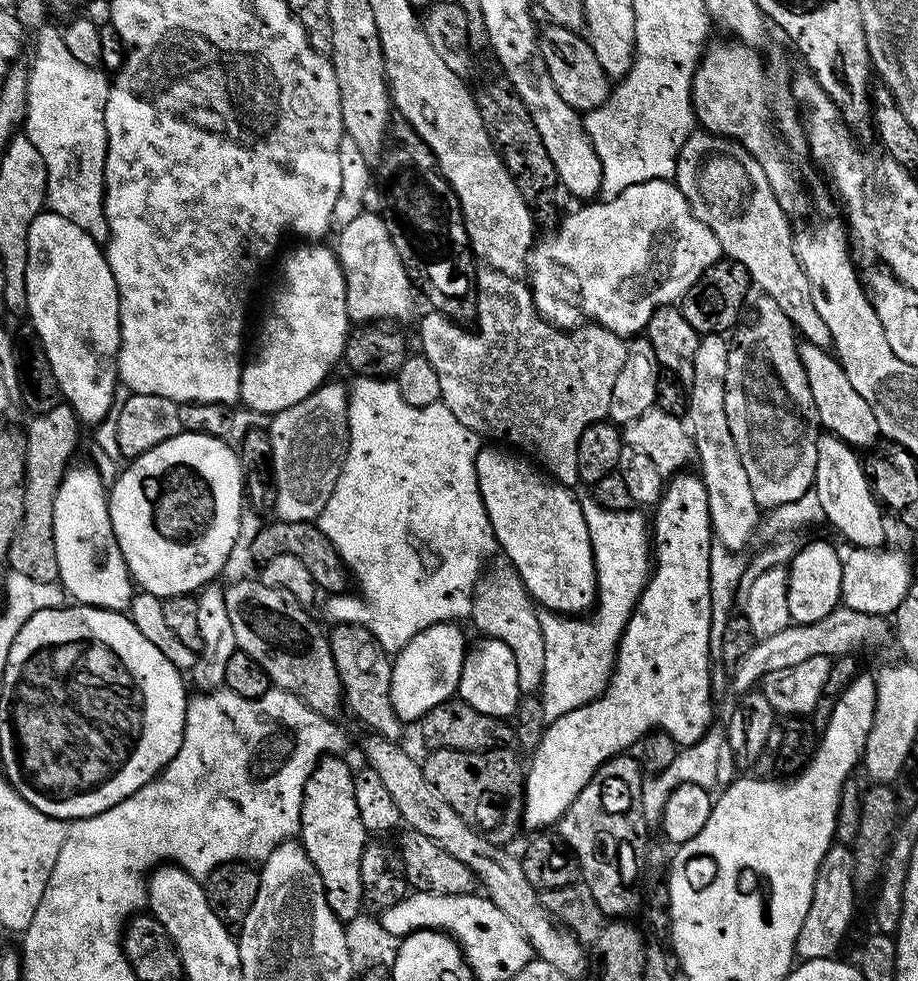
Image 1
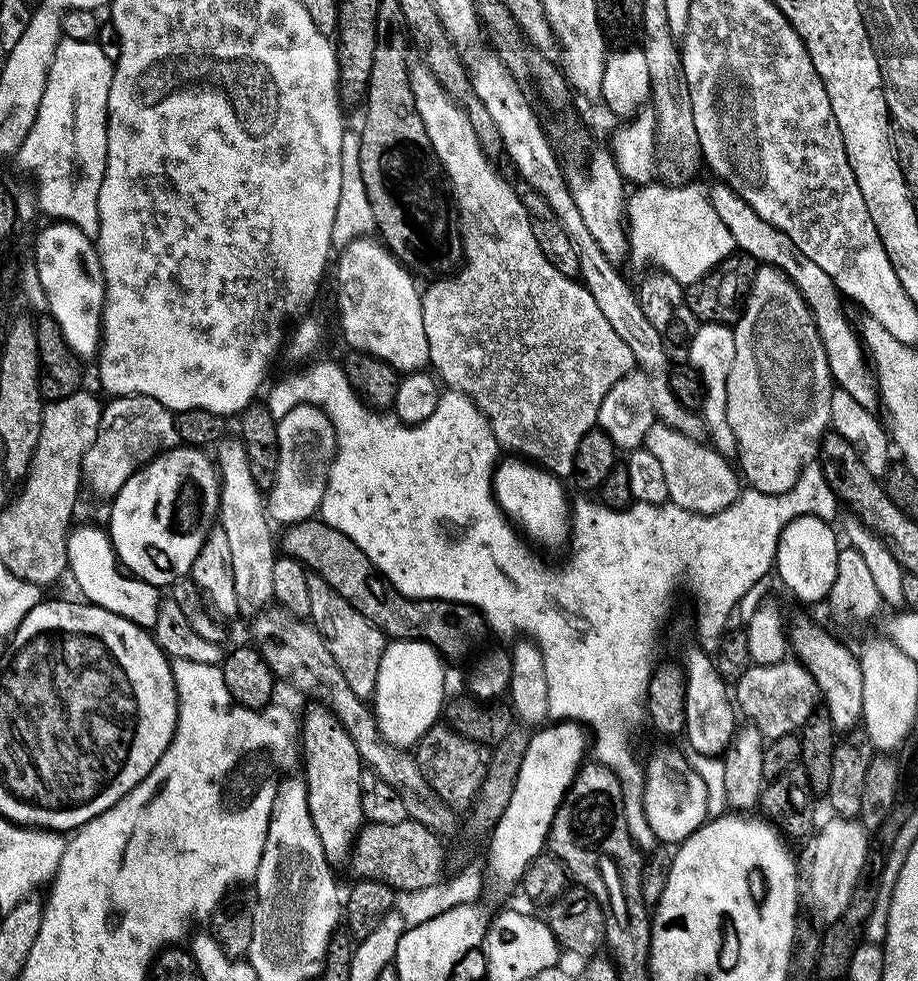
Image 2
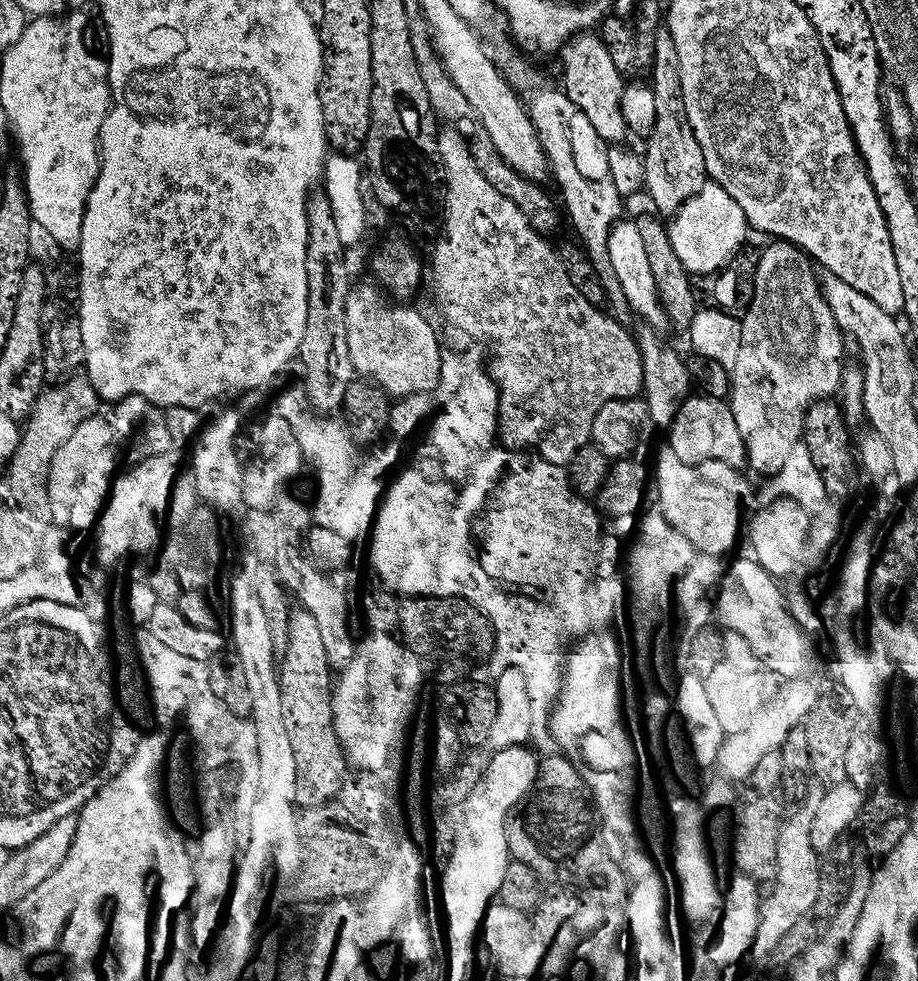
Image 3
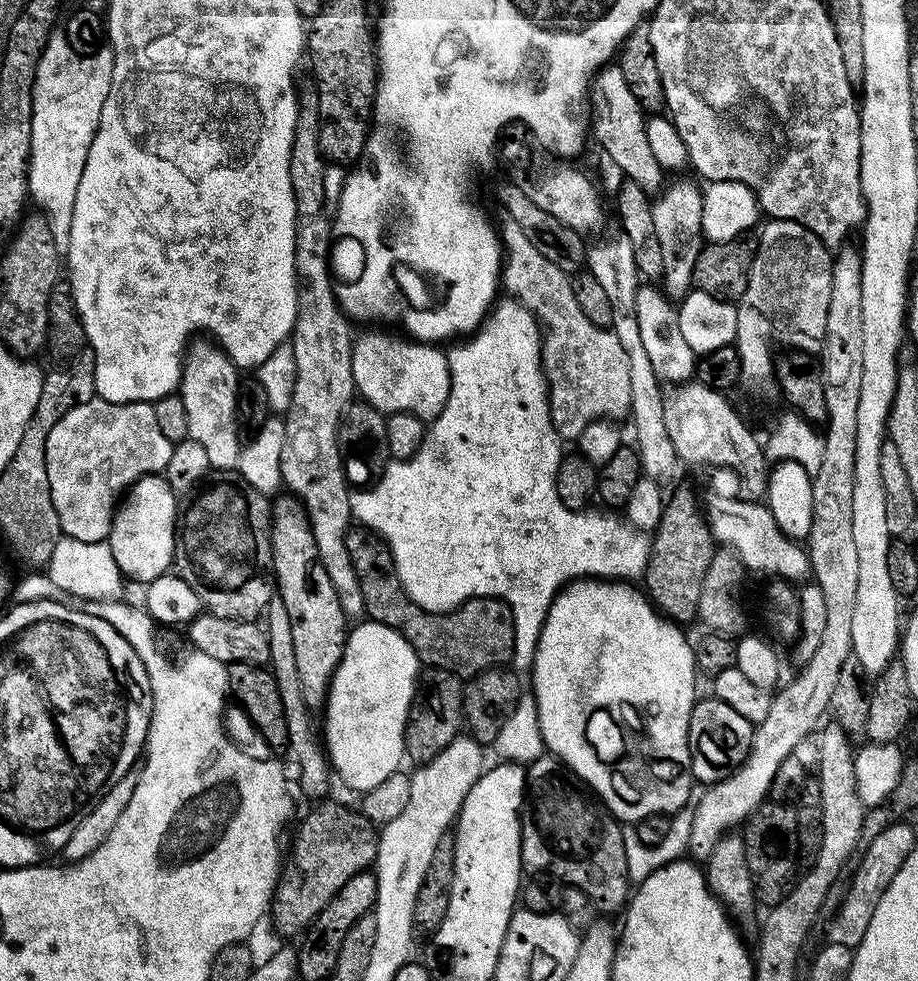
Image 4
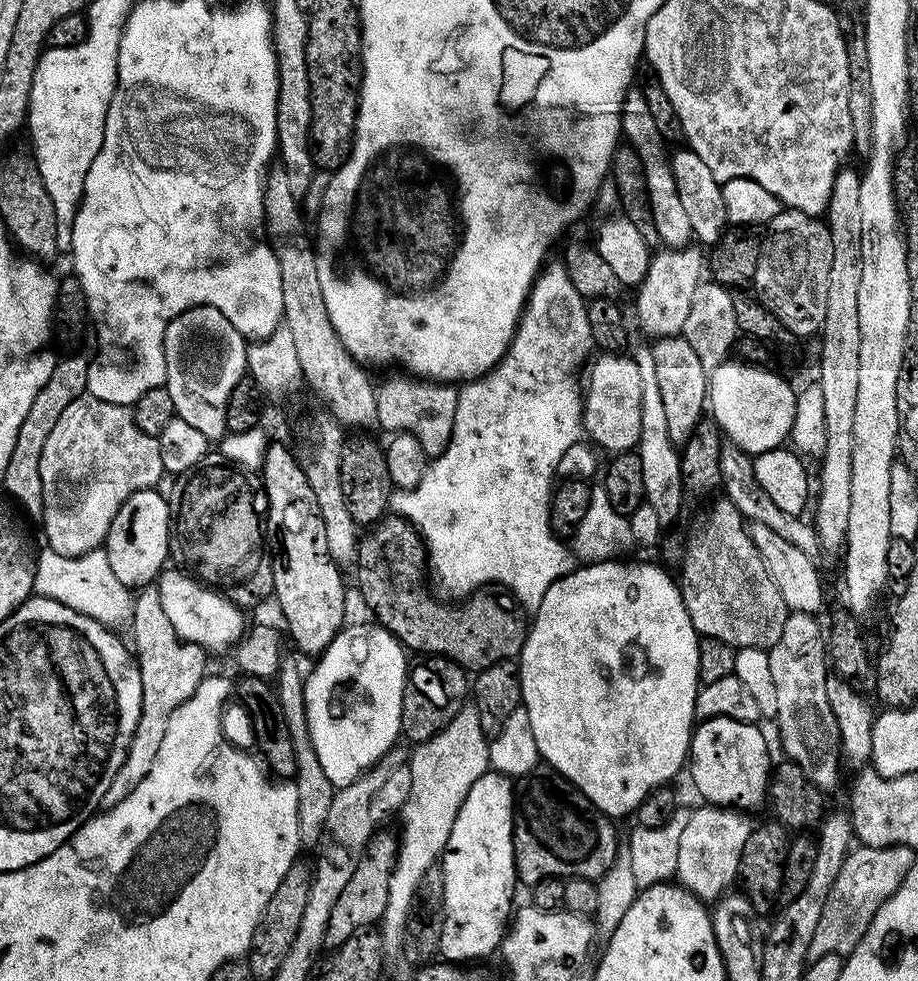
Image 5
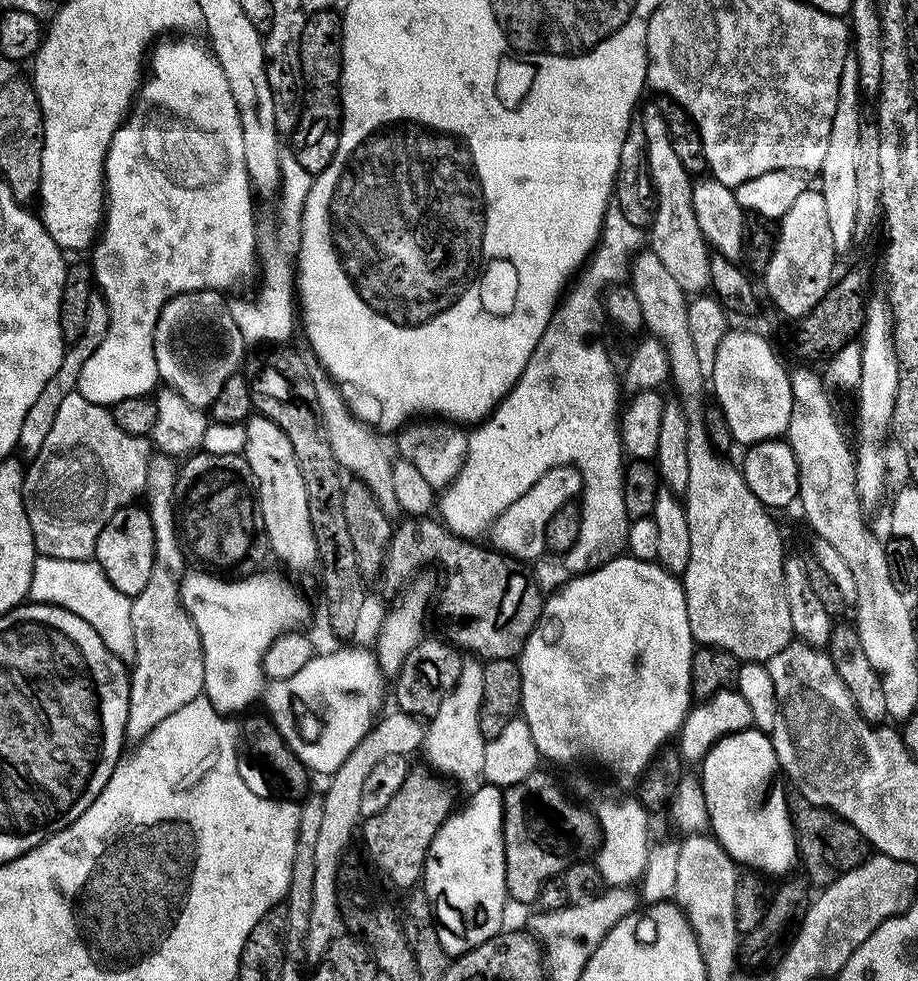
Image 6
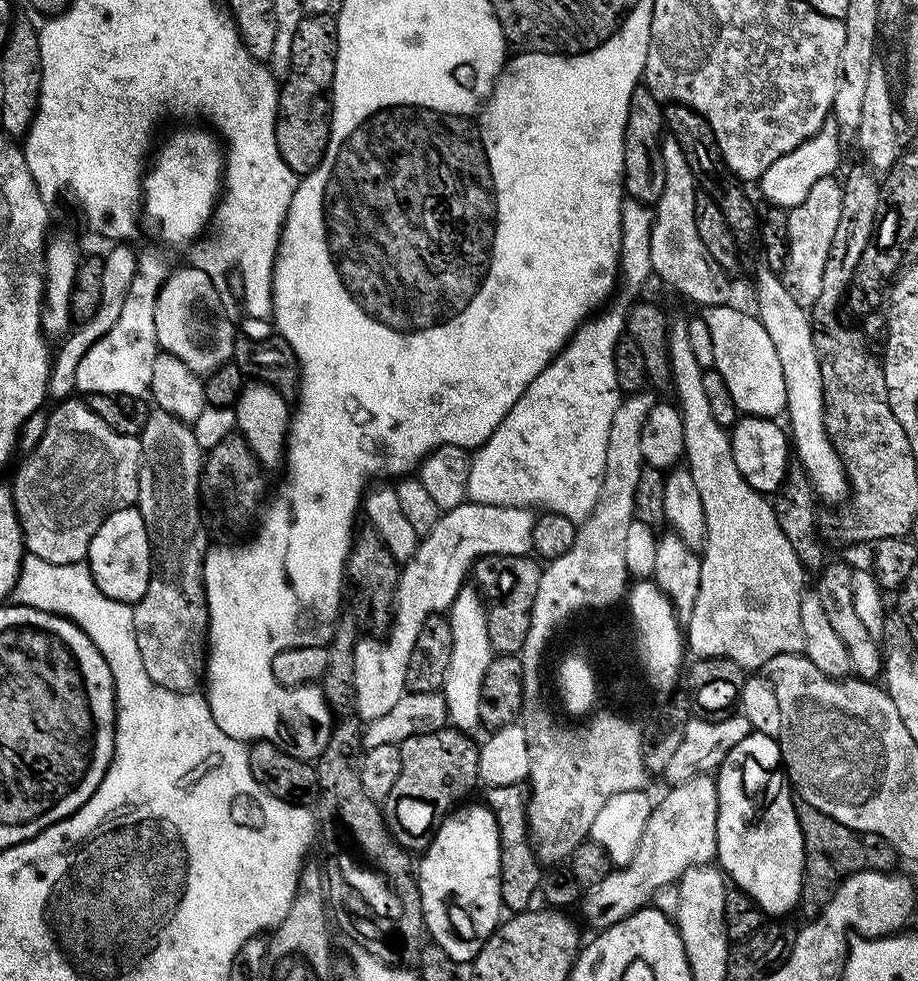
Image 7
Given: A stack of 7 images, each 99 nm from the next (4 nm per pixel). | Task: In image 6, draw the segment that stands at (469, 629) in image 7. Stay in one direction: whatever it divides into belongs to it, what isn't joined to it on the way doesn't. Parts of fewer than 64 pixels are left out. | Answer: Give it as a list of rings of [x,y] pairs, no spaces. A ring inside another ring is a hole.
[[[470,658],[465,661],[462,674],[454,690],[442,700],[438,714],[431,717],[425,729],[423,755],[437,769],[454,778],[468,792],[481,781],[485,768],[485,746],[487,741],[481,734],[481,704],[483,695],[484,667],[481,661]]]

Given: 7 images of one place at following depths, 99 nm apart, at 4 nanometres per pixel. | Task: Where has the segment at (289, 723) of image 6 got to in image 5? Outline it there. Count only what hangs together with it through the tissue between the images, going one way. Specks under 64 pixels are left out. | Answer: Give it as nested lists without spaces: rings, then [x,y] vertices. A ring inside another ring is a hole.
[[[349,623],[347,626],[341,628],[340,633],[338,633],[330,642],[328,649],[326,649],[325,652],[321,652],[318,659],[313,663],[317,664],[313,666],[312,673],[310,671],[307,673],[304,682],[306,722],[308,723],[308,729],[310,730],[314,754],[318,754],[318,762],[322,762],[322,770],[326,770],[326,778],[330,778],[332,784],[337,789],[350,786],[350,782],[354,782],[362,773],[367,772],[369,768],[374,767],[402,736],[402,729],[400,726],[400,719],[402,718],[402,698],[404,697],[404,682],[408,678],[410,660],[407,660],[407,658],[404,657],[404,655],[406,655],[406,649],[396,637],[390,635],[384,628],[381,628],[379,623],[371,623],[372,624]]]

